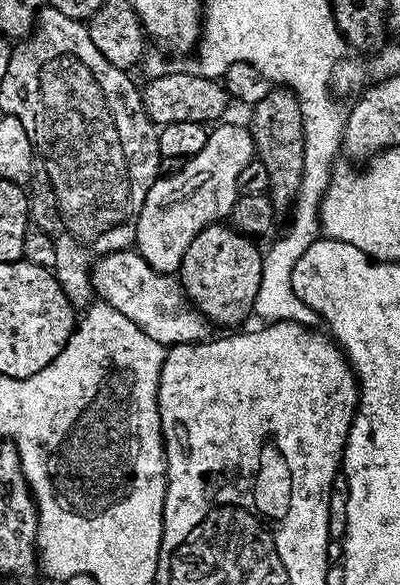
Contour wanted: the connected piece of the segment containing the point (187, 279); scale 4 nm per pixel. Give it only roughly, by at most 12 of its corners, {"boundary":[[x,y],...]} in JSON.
{"boundary":[[212,223],[182,259],[180,283],[210,321],[234,330],[254,311],[263,257]]}

